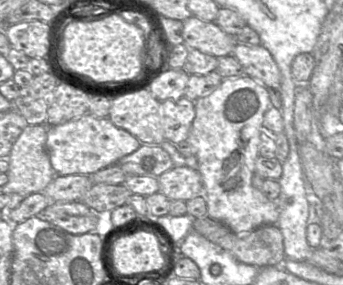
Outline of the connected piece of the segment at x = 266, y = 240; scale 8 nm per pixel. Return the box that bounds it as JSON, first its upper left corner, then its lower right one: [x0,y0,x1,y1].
[193,216,285,267]

